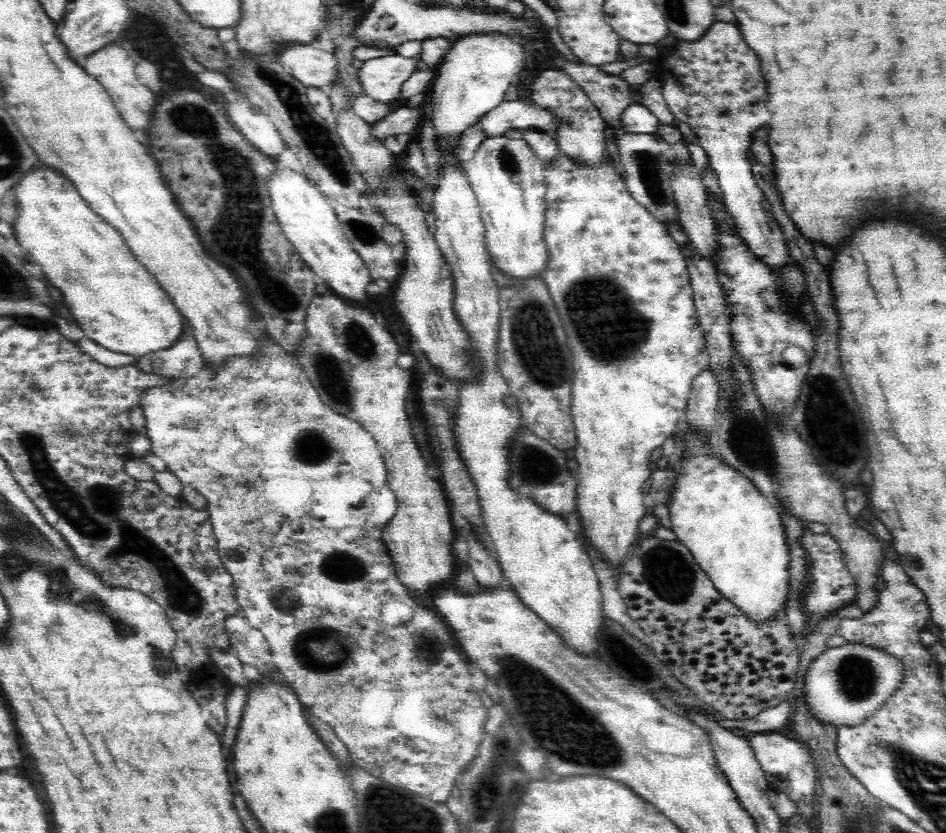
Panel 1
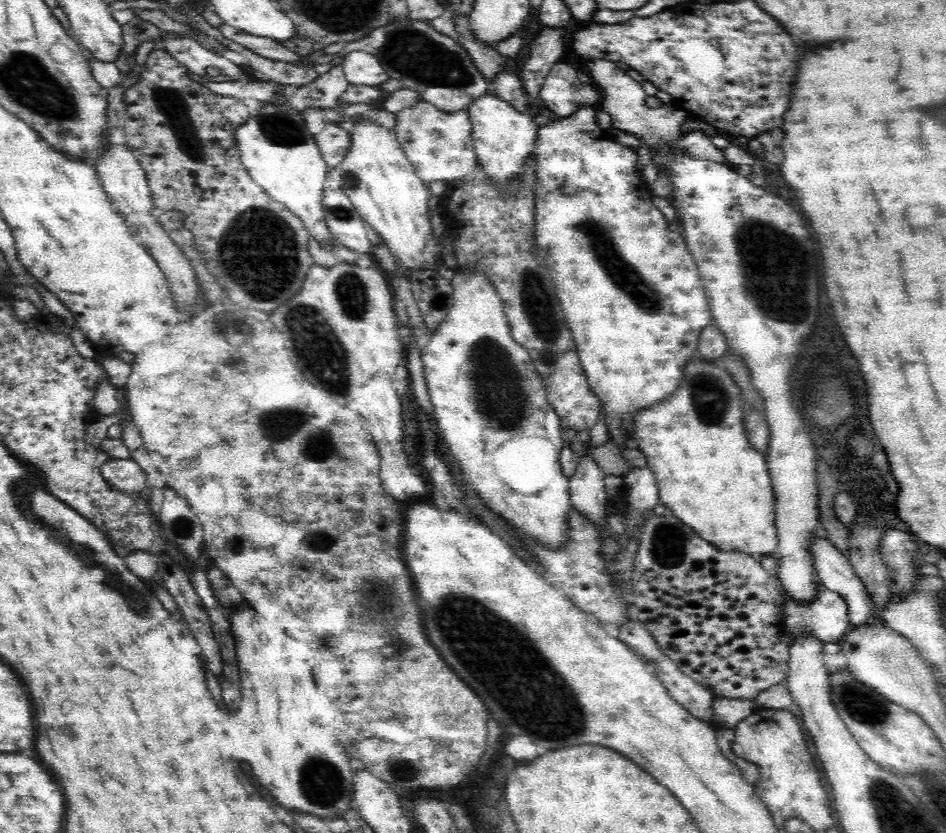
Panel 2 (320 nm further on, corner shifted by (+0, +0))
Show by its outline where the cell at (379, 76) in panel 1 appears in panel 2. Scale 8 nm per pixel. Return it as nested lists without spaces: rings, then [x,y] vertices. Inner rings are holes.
[[[355,50],[343,59],[342,68],[349,83],[376,87],[389,78],[381,62],[368,52]]]

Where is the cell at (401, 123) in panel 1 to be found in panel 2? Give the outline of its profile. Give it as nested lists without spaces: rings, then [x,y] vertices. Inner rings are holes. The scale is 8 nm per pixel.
[[[332,123],[326,125],[326,128],[320,134],[316,134],[314,139],[330,170],[344,160],[351,143],[349,128],[338,127]]]

